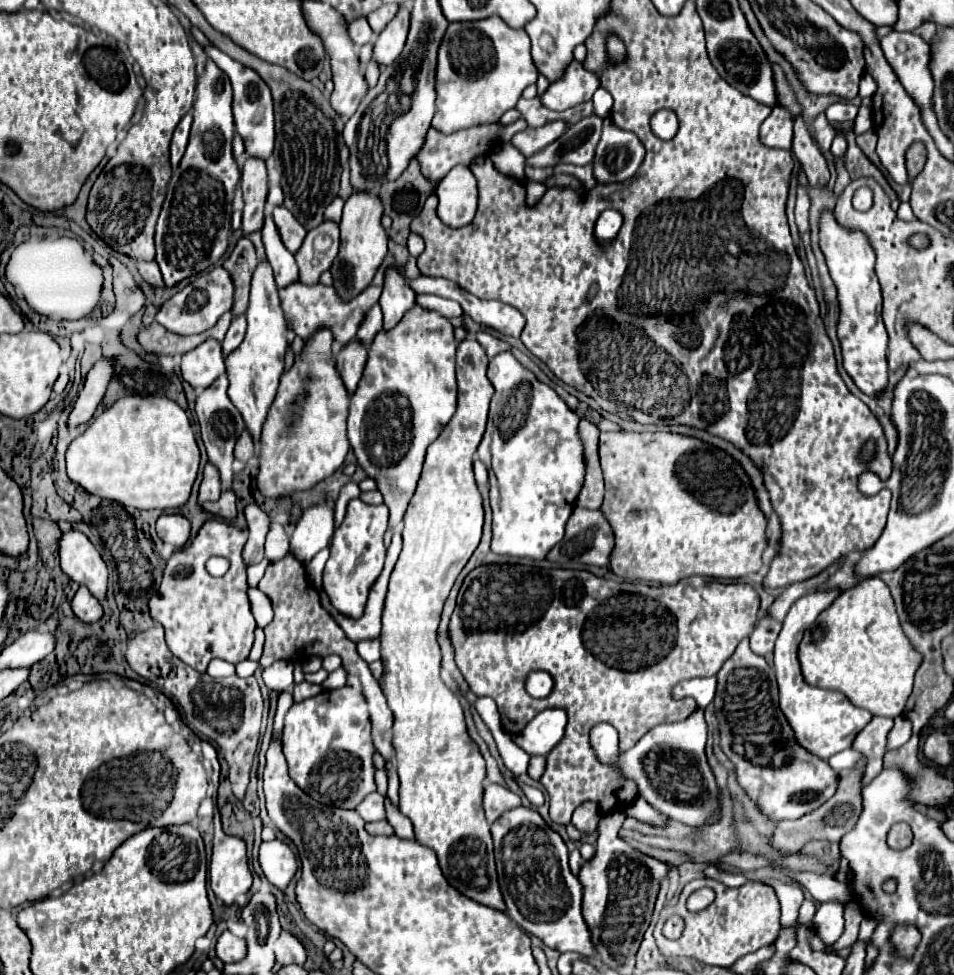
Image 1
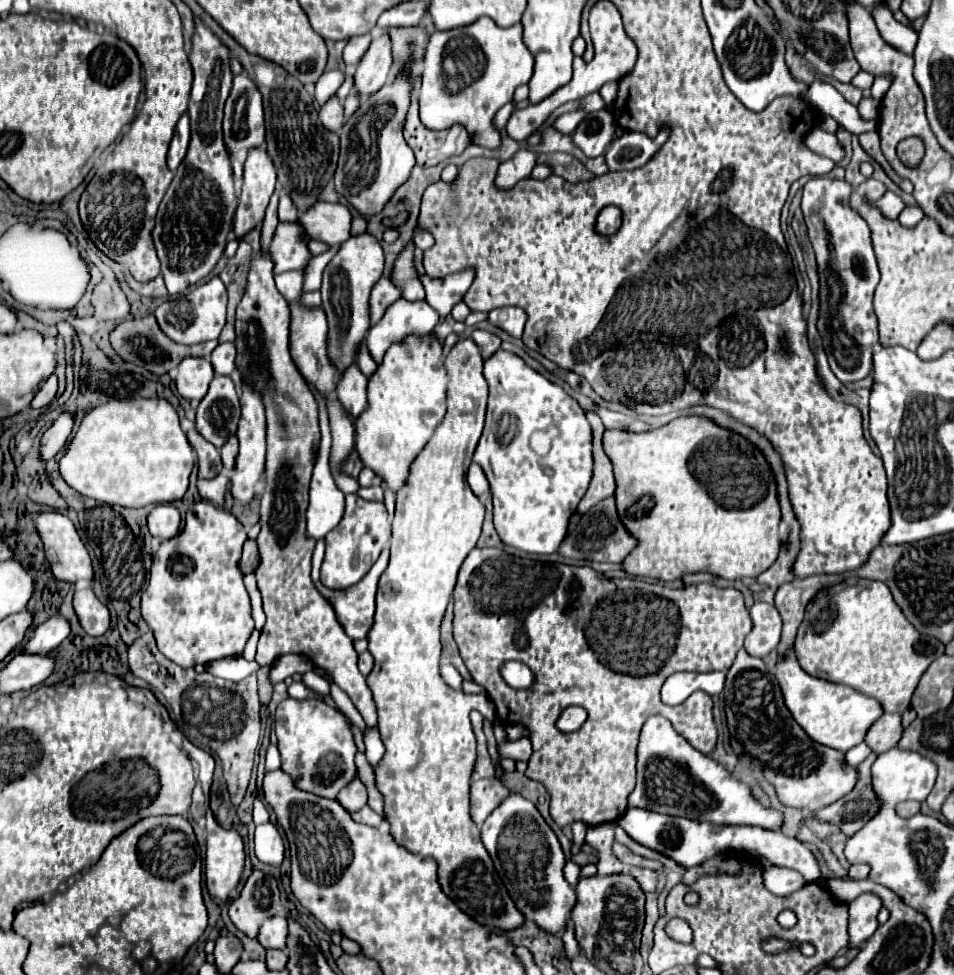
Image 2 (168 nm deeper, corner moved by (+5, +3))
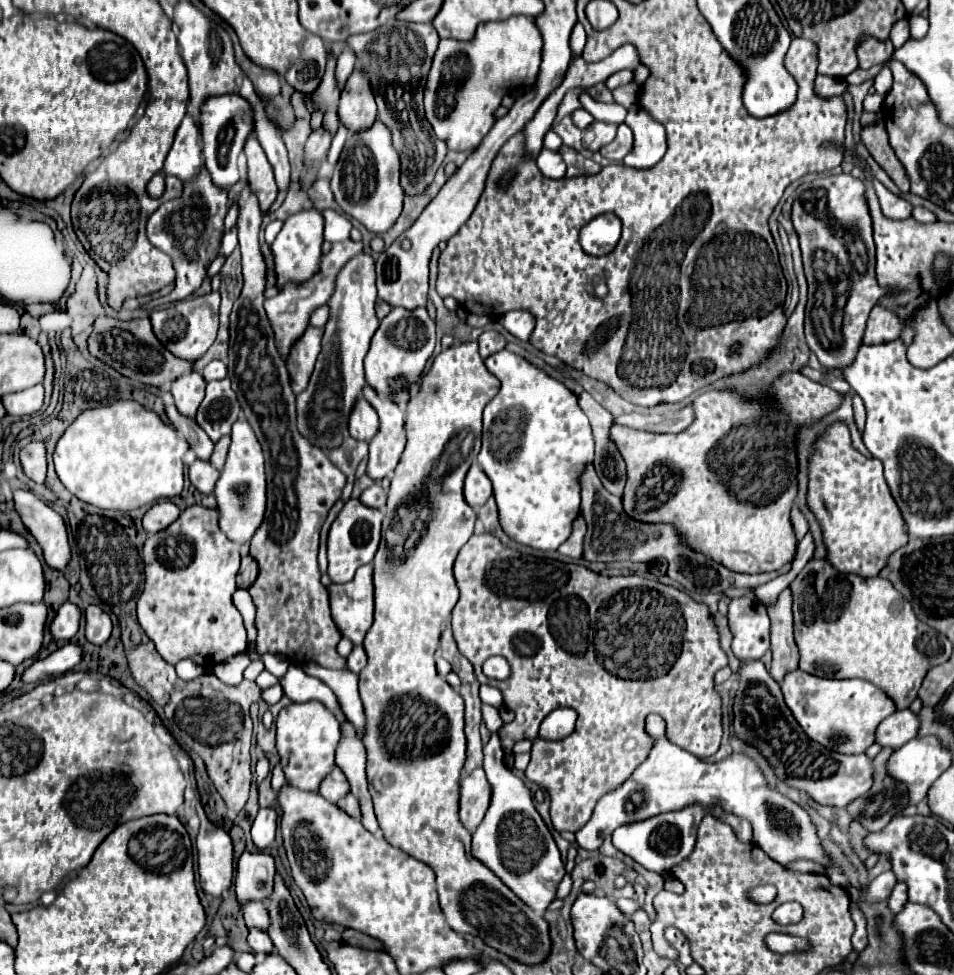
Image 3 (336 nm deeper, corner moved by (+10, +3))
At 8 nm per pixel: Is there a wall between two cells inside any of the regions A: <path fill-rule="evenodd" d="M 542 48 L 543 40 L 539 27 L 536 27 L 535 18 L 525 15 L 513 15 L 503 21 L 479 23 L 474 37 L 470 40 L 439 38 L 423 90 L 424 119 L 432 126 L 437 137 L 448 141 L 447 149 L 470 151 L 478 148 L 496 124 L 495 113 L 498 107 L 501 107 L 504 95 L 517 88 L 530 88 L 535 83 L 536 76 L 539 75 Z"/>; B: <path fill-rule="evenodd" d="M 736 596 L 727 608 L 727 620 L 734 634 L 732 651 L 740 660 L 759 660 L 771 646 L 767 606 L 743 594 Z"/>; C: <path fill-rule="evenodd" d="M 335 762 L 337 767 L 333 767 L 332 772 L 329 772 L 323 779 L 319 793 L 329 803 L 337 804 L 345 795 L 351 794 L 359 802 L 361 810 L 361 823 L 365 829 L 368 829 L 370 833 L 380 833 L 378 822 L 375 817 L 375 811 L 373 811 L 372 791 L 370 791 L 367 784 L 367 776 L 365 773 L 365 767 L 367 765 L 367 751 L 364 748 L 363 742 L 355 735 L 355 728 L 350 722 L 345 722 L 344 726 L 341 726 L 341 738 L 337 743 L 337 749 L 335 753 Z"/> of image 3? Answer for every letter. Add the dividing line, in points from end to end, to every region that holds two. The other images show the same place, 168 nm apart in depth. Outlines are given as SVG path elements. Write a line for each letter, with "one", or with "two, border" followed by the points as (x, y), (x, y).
A: one
B: one
C: two, border (338, 766), (348, 781), (350, 793)

